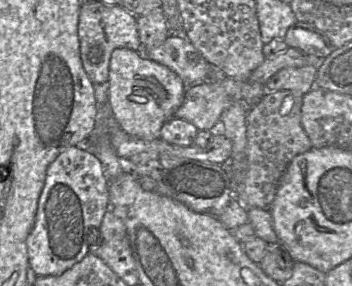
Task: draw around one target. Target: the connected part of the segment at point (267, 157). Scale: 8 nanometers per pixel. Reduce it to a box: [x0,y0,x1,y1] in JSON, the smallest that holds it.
[235,90,312,212]

